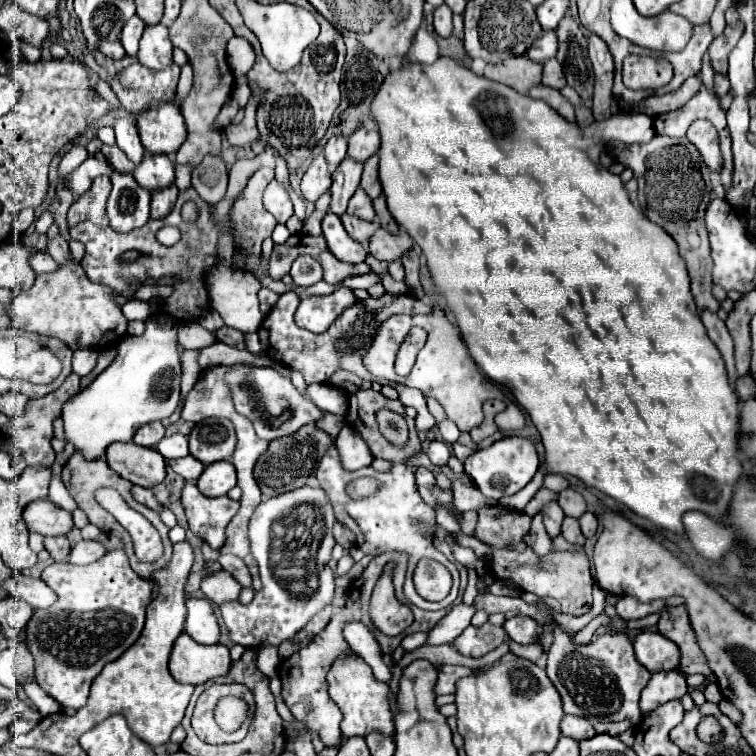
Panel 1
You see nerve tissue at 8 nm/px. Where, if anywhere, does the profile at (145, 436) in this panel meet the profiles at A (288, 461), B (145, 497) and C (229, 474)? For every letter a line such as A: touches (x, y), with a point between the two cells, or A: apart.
A: apart
B: apart
C: apart

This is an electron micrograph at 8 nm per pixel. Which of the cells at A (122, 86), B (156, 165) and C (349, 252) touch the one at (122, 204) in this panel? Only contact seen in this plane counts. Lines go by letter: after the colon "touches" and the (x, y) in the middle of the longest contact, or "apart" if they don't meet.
A: apart
B: touches (138, 184)
C: apart

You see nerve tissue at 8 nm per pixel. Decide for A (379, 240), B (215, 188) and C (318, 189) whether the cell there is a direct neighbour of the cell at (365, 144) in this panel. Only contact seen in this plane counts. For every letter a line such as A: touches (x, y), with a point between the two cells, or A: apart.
A: apart
B: apart
C: apart

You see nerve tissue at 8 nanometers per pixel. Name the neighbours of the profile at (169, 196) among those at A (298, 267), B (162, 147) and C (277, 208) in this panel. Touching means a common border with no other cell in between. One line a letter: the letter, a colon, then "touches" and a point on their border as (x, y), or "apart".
A: apart
B: apart
C: apart

